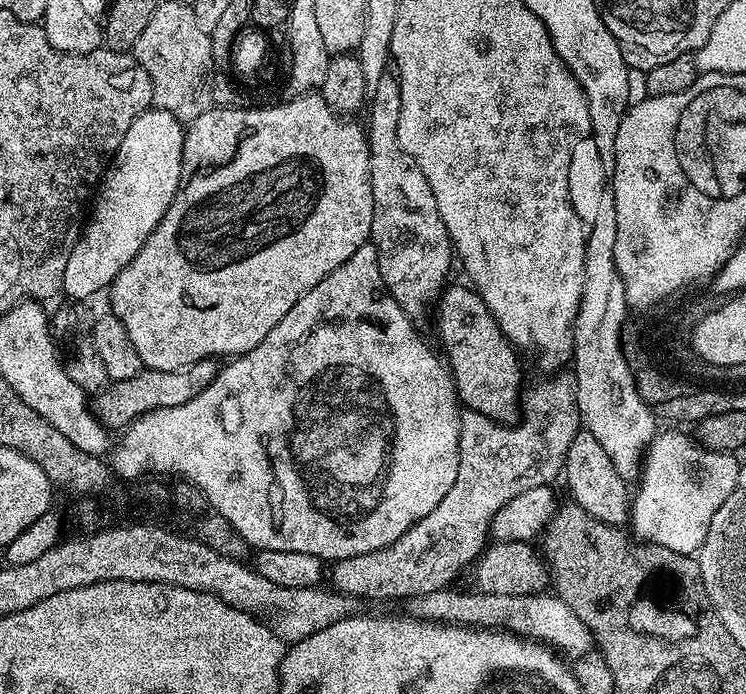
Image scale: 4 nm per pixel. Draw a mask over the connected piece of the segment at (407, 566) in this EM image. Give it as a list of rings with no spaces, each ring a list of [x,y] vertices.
[[[552,374],[548,380],[540,380],[532,389],[522,396],[522,419],[519,422],[502,424],[499,420],[491,420],[481,412],[461,411],[460,433],[458,434],[458,478],[454,478],[454,486],[446,490],[446,498],[426,514],[418,522],[398,538],[398,542],[390,542],[382,550],[374,550],[370,554],[358,554],[354,558],[337,560],[331,565],[331,587],[343,596],[355,596],[361,601],[367,600],[401,600],[422,594],[430,594],[439,588],[449,587],[460,575],[467,573],[470,566],[479,560],[490,540],[490,529],[494,514],[510,502],[510,498],[518,498],[522,490],[551,485],[552,479],[559,477],[564,470],[566,450],[570,450],[570,442],[582,431],[578,402],[576,401],[576,385],[573,377]]]

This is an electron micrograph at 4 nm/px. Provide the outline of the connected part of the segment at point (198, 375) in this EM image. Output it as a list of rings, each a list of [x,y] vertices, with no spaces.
[[[215,359],[199,360],[189,368],[174,370],[154,370],[141,367],[134,378],[113,380],[100,389],[94,396],[94,411],[101,424],[109,430],[123,430],[132,424],[142,414],[150,414],[150,410],[162,410],[170,406],[182,406],[190,402],[190,398],[198,398],[210,382],[214,382],[218,371]]]

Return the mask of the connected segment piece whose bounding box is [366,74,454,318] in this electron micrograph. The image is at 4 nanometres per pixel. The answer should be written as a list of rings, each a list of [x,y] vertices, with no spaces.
[[[385,74],[370,89],[370,99],[366,104],[367,112],[368,161],[374,194],[374,222],[370,242],[378,250],[378,270],[382,270],[382,282],[386,290],[394,298],[394,302],[402,306],[404,312],[416,318],[419,317],[418,314],[423,310],[424,304],[431,305],[446,287],[452,260],[454,264],[452,240],[442,222],[442,214],[438,214],[438,202],[434,202],[434,194],[430,190],[430,182],[426,182],[426,174],[422,174],[418,162],[410,158],[410,154],[402,150],[402,142],[398,142],[400,81],[395,75]]]

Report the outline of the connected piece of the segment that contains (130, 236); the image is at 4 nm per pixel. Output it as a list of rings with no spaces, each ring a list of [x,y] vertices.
[[[155,106],[134,118],[99,181],[90,215],[83,221],[74,250],[70,250],[63,295],[84,302],[95,292],[103,293],[134,254],[142,250],[180,188],[185,131],[185,125],[174,114]]]

